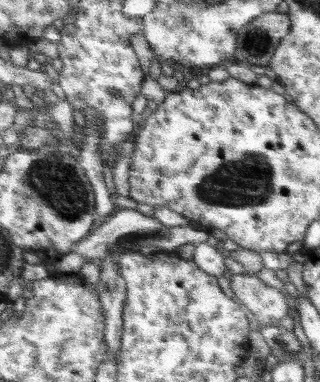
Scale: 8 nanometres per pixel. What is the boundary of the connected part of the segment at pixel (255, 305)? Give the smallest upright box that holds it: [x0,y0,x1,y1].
[230,274,288,322]

